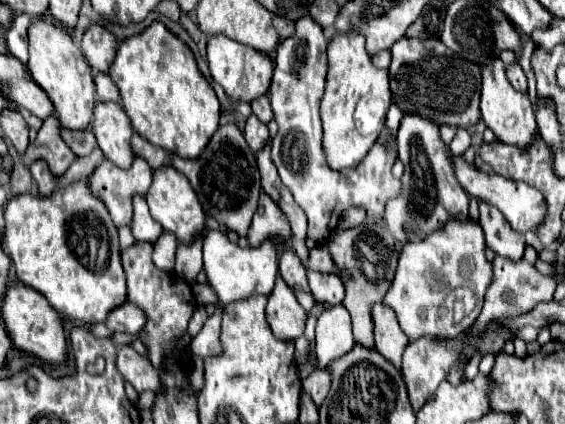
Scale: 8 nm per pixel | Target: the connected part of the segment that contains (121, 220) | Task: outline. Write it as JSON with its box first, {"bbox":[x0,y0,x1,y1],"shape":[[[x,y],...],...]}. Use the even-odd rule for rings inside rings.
{"bbox":[88,158,152,226],"shape":[[[134,158],[130,168],[118,168],[116,164],[106,160],[88,178],[92,194],[104,202],[116,226],[130,224],[132,220],[130,200],[134,194],[146,196],[150,184],[152,184],[152,168],[142,158]]]}

